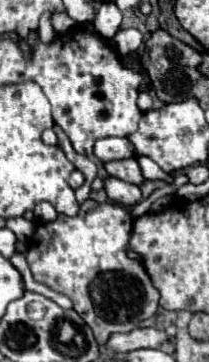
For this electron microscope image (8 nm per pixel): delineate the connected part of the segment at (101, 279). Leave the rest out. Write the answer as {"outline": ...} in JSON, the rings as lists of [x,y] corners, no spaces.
{"outline":[[[155,194],[135,204],[129,212],[113,202],[99,204],[87,198],[79,206],[77,216],[69,218],[65,214],[57,214],[53,222],[37,224],[29,238],[27,262],[33,278],[71,298],[75,312],[91,326],[101,346],[111,334],[137,328],[159,308],[159,292],[151,284],[145,268],[139,264],[141,254],[127,250],[133,230],[131,218],[147,214],[151,198],[155,198]]]}

